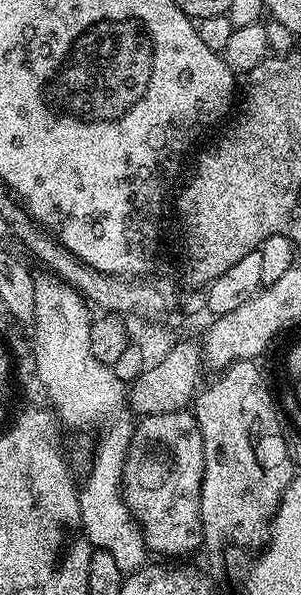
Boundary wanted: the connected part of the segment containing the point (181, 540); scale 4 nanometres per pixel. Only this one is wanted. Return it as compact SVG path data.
M192 410L147 415L136 420L121 474L121 497L125 500L129 514L141 528L146 548L152 554L153 551L157 554L154 556L189 557L197 546L202 546L201 482L204 472L203 437Z

